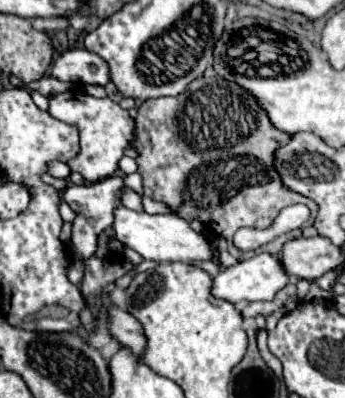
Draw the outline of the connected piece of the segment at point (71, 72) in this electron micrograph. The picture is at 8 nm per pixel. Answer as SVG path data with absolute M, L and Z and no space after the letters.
M68 50L52 66L52 76L74 84L100 84L110 82L110 70L98 54L88 50Z

